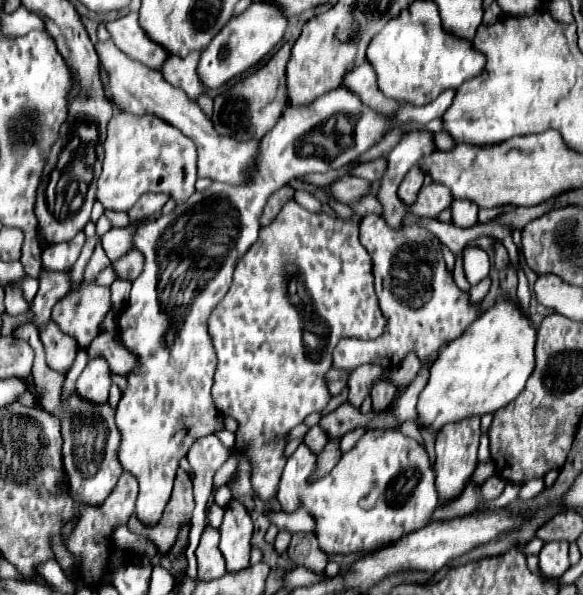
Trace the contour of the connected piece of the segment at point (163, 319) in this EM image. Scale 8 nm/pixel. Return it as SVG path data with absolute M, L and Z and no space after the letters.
M338 88L314 100L310 106L286 106L278 124L262 138L260 156L252 168L252 182L242 188L230 188L228 184L214 182L204 192L194 192L190 200L178 204L170 214L162 214L142 224L134 236L134 248L146 256L146 268L142 276L132 282L128 304L122 308L118 322L118 334L122 344L134 352L140 360L140 368L128 376L128 388L116 408L118 428L122 428L122 444L118 458L124 470L132 472L140 482L140 494L136 500L136 516L146 528L154 528L160 522L164 508L172 494L178 460L190 450L192 442L200 436L214 434L222 416L212 404L210 388L216 370L216 350L208 332L208 318L214 306L226 296L236 262L258 240L260 216L268 196L296 176L310 172L340 170L342 166L356 162L368 148L380 142L392 124L390 114L380 114L374 108L362 104L360 96L348 88Z

